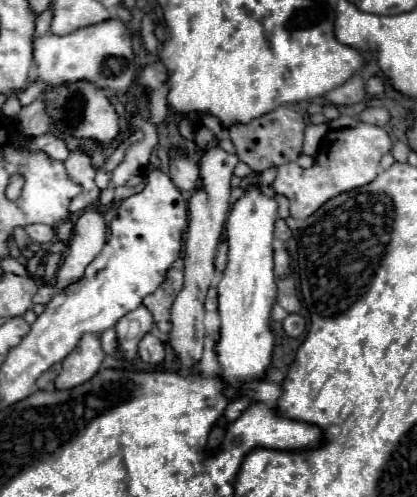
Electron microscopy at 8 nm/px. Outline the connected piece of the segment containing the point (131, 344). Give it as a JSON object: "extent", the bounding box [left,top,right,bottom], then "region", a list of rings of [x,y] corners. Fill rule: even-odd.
{"extent":[115,305,153,361],"region":[[[143,305],[121,317],[115,325],[119,337],[119,357],[137,361],[137,343],[143,339],[145,333],[149,333],[151,325],[153,325],[153,317]]]}

